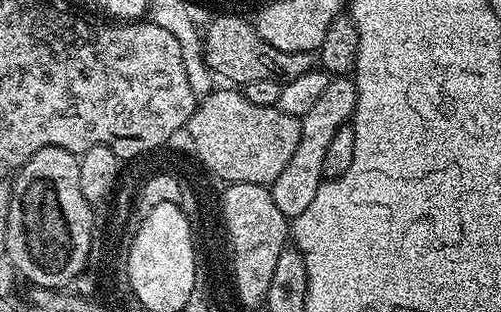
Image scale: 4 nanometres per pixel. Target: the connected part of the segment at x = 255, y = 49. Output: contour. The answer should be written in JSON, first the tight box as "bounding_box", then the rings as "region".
{"bounding_box":[202,17,314,87],"region":[[[216,17],[202,33],[204,40],[205,63],[216,72],[220,79],[233,86],[242,87],[254,79],[273,77],[281,83],[298,79],[314,67],[311,52],[280,51],[265,45],[259,34],[254,31],[251,20],[243,21],[240,17]]]}

